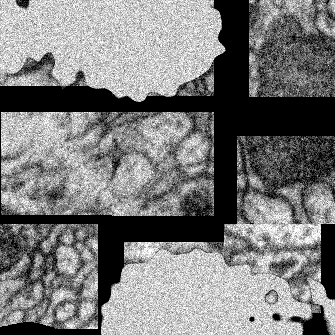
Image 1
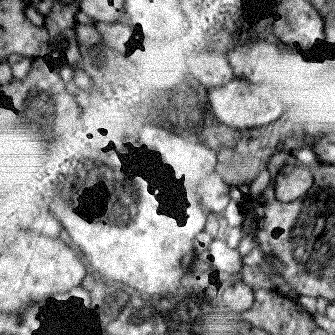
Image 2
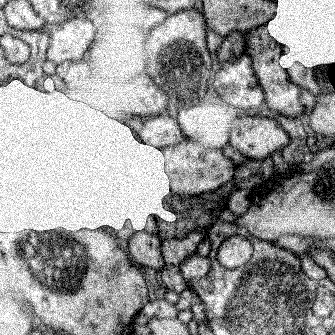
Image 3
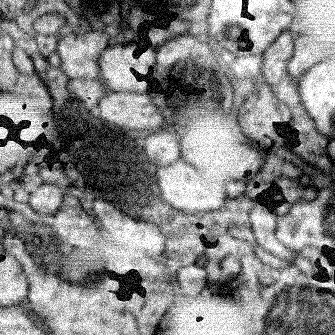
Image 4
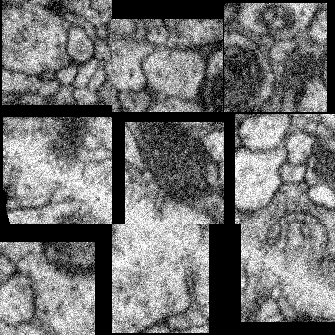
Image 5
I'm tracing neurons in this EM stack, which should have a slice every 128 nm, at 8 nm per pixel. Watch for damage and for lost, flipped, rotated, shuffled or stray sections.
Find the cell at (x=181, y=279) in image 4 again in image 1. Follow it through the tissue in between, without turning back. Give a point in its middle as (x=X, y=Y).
(x=132, y=173)

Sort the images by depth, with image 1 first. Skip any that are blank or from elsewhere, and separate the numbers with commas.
1, 3, 2, 4, 5

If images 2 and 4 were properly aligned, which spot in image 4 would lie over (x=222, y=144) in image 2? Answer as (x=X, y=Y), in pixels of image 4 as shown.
(x=169, y=221)

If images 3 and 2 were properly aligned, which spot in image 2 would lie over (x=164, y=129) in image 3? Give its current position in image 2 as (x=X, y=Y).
(x=219, y=61)

